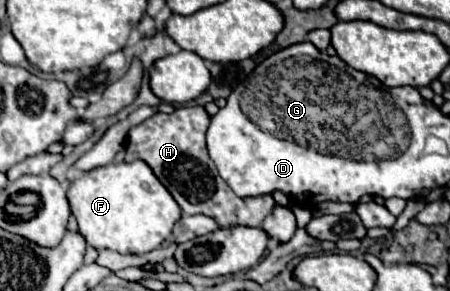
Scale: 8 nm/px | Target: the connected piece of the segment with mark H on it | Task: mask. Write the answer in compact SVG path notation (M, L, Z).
M202 106L178 108L172 114L158 112L142 124L130 128L126 136L126 162L140 158L150 164L158 180L168 188L186 214L210 216L220 228L262 226L264 218L274 208L272 196L264 194L258 198L240 198L230 190L230 186L226 186L206 150L208 124L210 116Z

